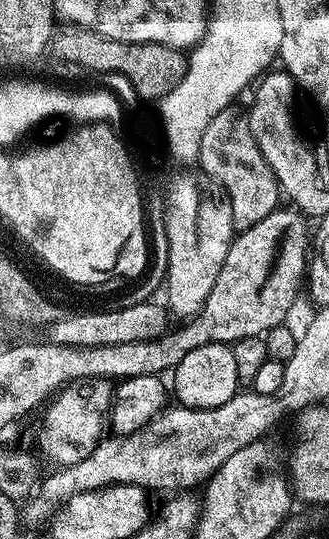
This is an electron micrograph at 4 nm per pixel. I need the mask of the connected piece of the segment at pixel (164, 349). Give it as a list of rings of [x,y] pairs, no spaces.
[[[286,207],[275,208],[271,214],[265,215],[263,219],[255,224],[248,224],[247,229],[243,234],[236,236],[232,240],[231,246],[229,247],[229,255],[225,255],[225,263],[221,267],[221,275],[217,275],[217,283],[213,283],[213,291],[209,291],[209,295],[205,299],[203,309],[200,313],[194,314],[190,319],[184,323],[180,329],[167,331],[160,337],[155,337],[149,341],[137,341],[129,343],[117,343],[116,345],[105,345],[105,346],[85,346],[79,348],[77,346],[69,345],[56,345],[52,343],[44,343],[45,345],[37,345],[37,343],[30,343],[27,346],[27,407],[30,409],[30,405],[35,405],[35,401],[39,400],[39,397],[43,396],[43,393],[51,395],[55,390],[67,384],[69,381],[76,381],[82,377],[90,377],[92,379],[126,379],[129,377],[136,377],[137,375],[163,375],[167,372],[174,370],[175,366],[181,363],[181,359],[185,359],[185,355],[189,351],[193,351],[193,347],[203,347],[205,343],[213,343],[214,341],[222,341],[224,343],[234,343],[240,341],[245,337],[257,337],[264,335],[269,331],[271,327],[282,325],[288,320],[287,308],[295,301],[295,296],[299,293],[299,283],[304,282],[305,279],[305,268],[308,264],[309,257],[309,227],[307,231],[308,222],[305,220],[302,212],[296,211],[294,208]]]

